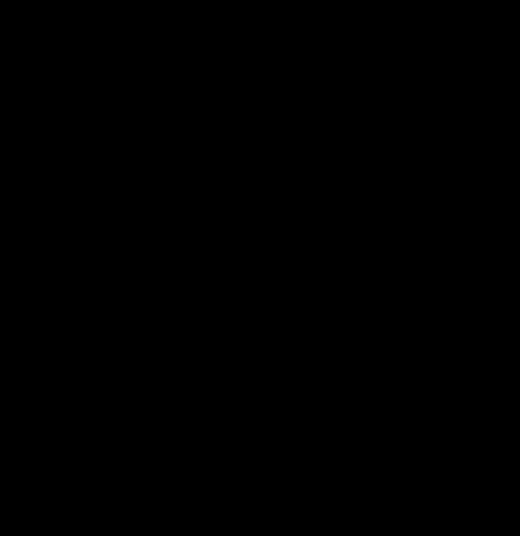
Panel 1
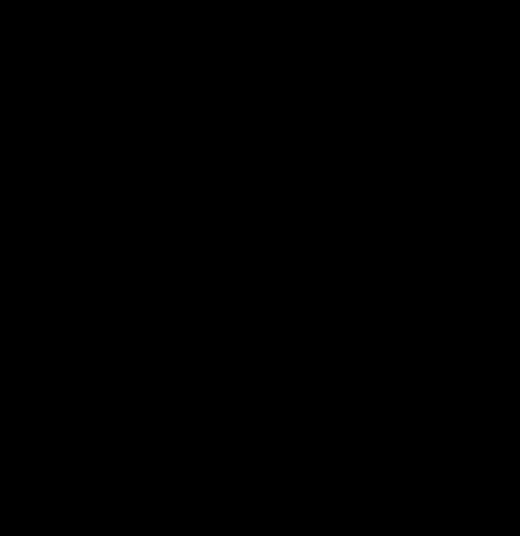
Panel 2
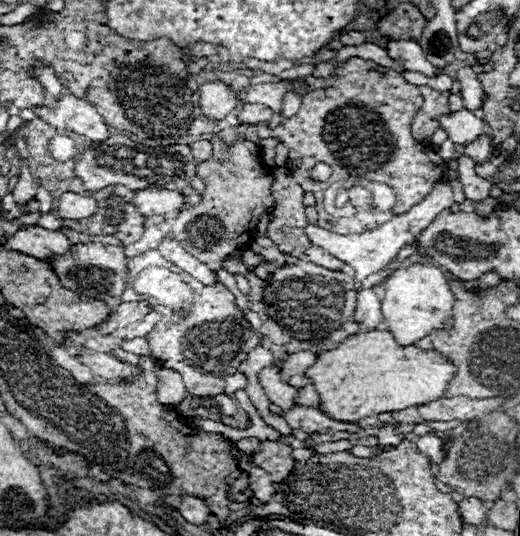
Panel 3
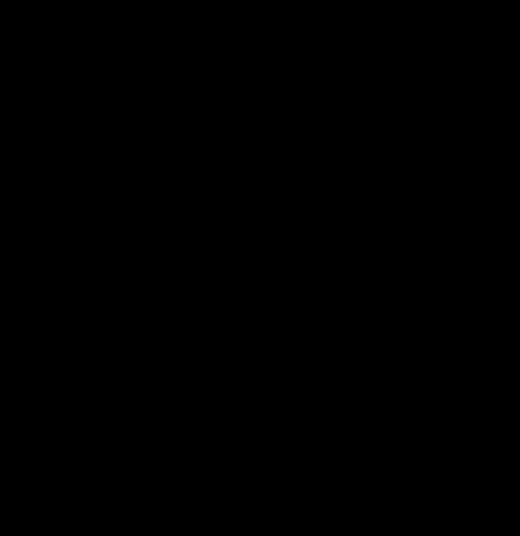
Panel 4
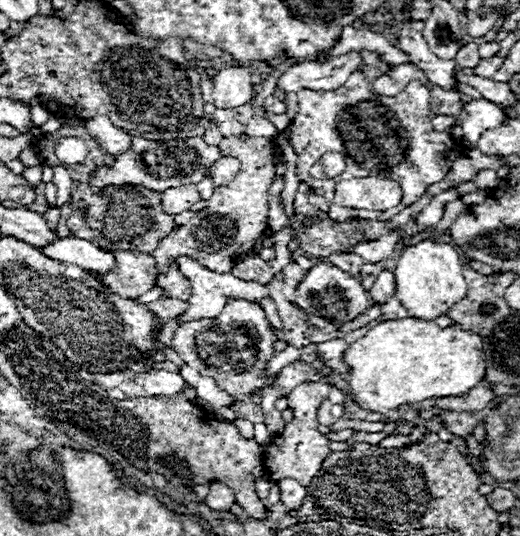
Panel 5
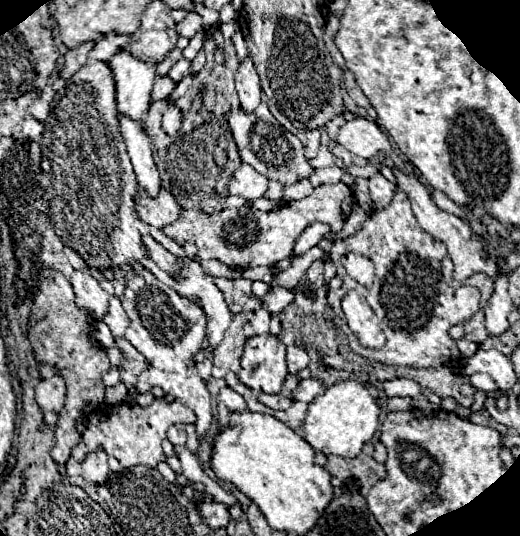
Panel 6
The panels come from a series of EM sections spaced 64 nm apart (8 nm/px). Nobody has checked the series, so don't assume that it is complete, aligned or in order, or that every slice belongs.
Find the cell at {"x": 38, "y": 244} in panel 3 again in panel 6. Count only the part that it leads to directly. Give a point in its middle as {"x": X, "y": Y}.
{"x": 139, "y": 151}

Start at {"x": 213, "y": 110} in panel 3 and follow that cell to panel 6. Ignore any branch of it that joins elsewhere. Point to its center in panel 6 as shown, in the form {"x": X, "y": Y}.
{"x": 363, "y": 138}

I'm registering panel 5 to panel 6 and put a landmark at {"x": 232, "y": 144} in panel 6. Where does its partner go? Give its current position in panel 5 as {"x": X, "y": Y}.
{"x": 145, "y": 187}

